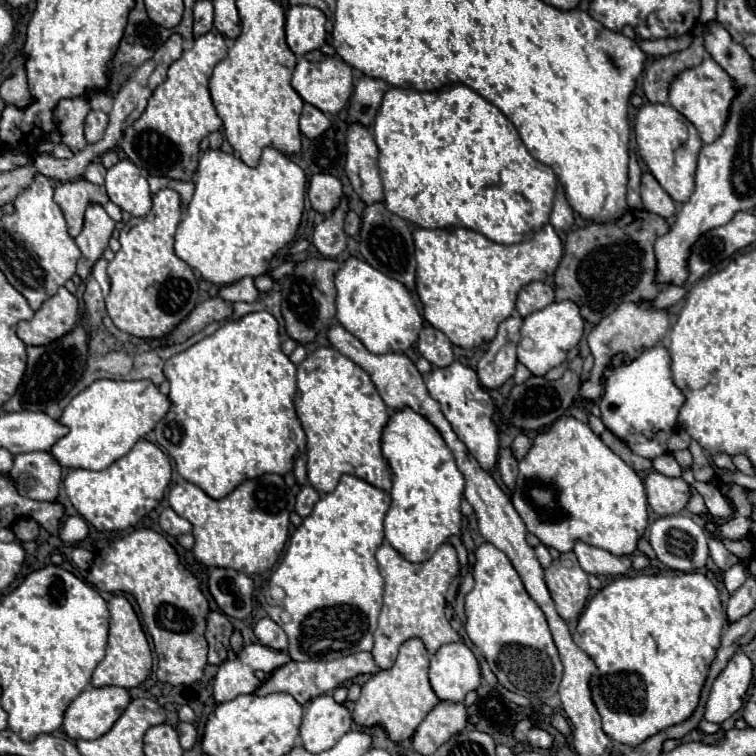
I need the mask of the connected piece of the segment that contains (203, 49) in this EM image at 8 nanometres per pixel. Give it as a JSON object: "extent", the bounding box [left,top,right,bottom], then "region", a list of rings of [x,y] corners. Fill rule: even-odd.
{"extent":[122,32,226,180],"region":[[[208,32],[198,36],[192,48],[170,66],[166,82],[154,90],[144,114],[124,132],[122,138],[122,150],[138,168],[152,176],[192,180],[200,158],[200,140],[222,128],[222,120],[210,100],[208,80],[214,66],[226,56],[226,50],[224,36],[220,32]]]}

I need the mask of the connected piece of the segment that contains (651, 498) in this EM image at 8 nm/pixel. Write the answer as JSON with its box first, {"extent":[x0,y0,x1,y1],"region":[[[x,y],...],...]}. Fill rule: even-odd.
{"extent":[644,472,692,516],"region":[[[652,472],[648,474],[644,484],[648,504],[658,516],[670,516],[682,512],[692,496],[690,486],[682,478],[668,478],[658,472]]]}

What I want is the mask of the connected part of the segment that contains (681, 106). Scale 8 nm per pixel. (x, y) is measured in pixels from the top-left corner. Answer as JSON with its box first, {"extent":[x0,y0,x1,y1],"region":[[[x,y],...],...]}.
{"extent":[670,58,738,144],"region":[[[706,58],[700,66],[684,70],[684,74],[680,74],[680,78],[676,78],[676,82],[672,84],[670,106],[674,106],[682,116],[686,116],[694,124],[704,144],[712,144],[724,132],[732,100],[738,94],[738,88],[732,82],[734,78],[728,76],[728,72],[718,62]]]}

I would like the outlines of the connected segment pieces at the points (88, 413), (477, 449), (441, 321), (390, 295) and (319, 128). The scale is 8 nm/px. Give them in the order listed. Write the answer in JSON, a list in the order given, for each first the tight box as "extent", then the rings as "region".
[{"extent":[50,380,170,470],"region":[[[96,380],[64,408],[60,422],[70,428],[70,434],[60,438],[50,452],[62,466],[104,470],[154,430],[156,422],[166,416],[170,406],[170,398],[162,394],[152,380]]]},{"extent":[426,362,498,470],"region":[[[452,362],[446,368],[434,368],[434,372],[426,376],[426,388],[430,396],[440,404],[442,414],[452,424],[458,438],[468,446],[468,452],[480,462],[484,470],[494,468],[498,458],[498,432],[494,424],[494,404],[488,392],[480,386],[476,372],[468,366],[462,366],[460,362]]]},{"extent":[412,224,564,350],"region":[[[550,224],[530,240],[510,246],[490,242],[466,228],[454,228],[452,232],[416,228],[412,238],[416,246],[416,294],[422,300],[424,318],[464,350],[490,342],[498,324],[514,314],[518,292],[526,284],[554,274],[564,254],[562,240]]]},{"extent":[334,258,422,354],"region":[[[348,258],[344,262],[344,266],[334,278],[334,284],[338,288],[336,296],[338,322],[350,334],[354,334],[370,352],[374,354],[404,352],[416,342],[422,330],[422,316],[416,308],[410,290],[404,284],[378,272],[376,268],[368,266],[368,262],[358,258]]]},{"extent":[300,104,330,138],"region":[[[304,104],[302,114],[300,114],[300,132],[306,138],[318,138],[322,135],[326,128],[330,126],[330,120],[312,104]]]}]

